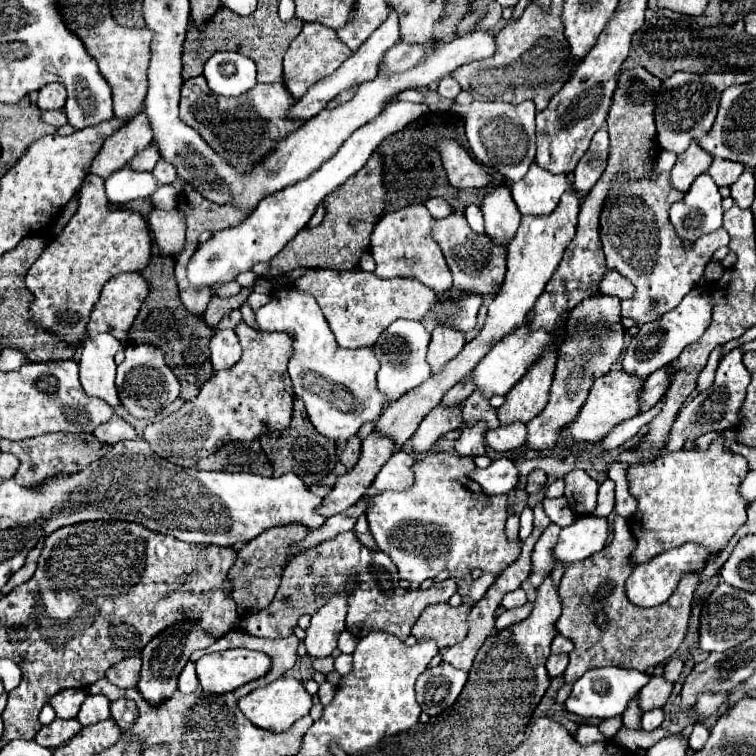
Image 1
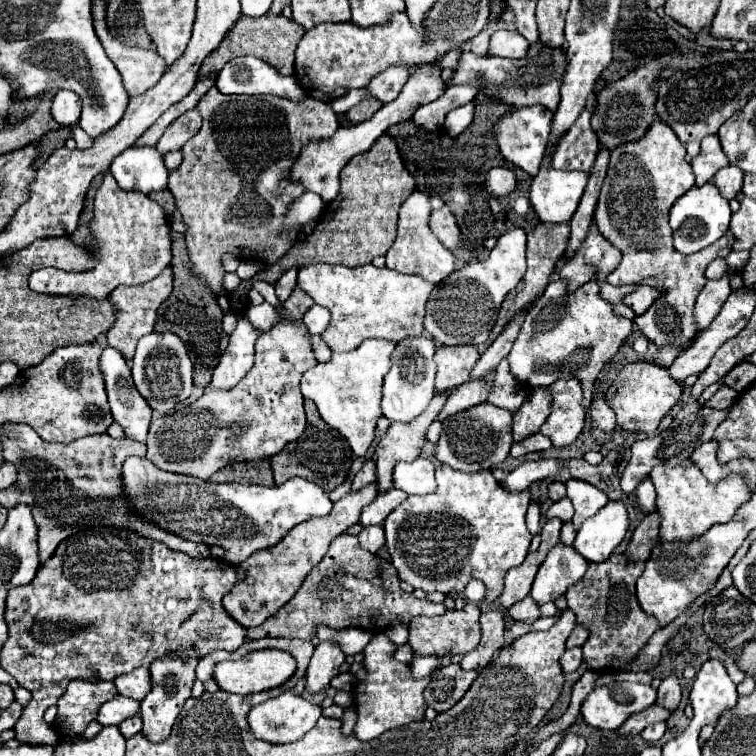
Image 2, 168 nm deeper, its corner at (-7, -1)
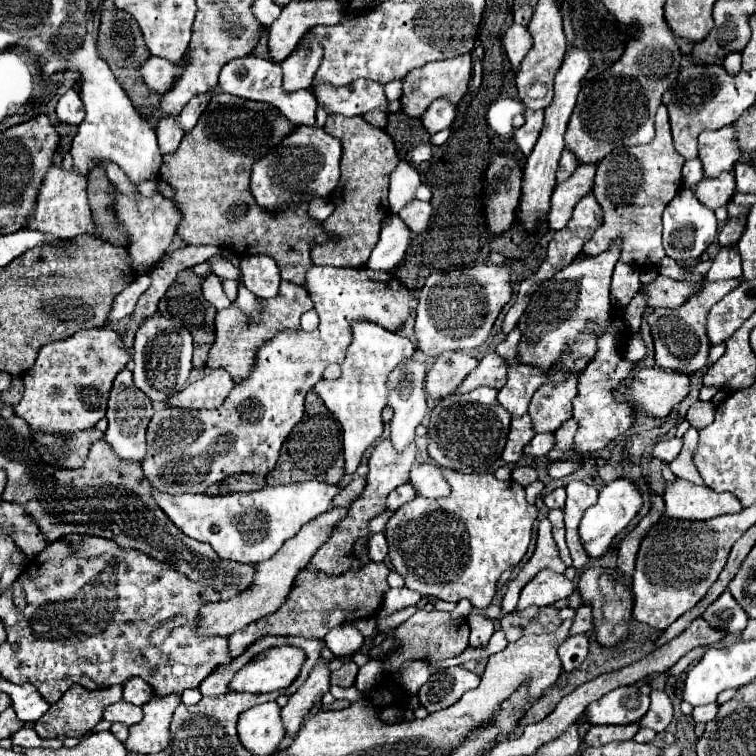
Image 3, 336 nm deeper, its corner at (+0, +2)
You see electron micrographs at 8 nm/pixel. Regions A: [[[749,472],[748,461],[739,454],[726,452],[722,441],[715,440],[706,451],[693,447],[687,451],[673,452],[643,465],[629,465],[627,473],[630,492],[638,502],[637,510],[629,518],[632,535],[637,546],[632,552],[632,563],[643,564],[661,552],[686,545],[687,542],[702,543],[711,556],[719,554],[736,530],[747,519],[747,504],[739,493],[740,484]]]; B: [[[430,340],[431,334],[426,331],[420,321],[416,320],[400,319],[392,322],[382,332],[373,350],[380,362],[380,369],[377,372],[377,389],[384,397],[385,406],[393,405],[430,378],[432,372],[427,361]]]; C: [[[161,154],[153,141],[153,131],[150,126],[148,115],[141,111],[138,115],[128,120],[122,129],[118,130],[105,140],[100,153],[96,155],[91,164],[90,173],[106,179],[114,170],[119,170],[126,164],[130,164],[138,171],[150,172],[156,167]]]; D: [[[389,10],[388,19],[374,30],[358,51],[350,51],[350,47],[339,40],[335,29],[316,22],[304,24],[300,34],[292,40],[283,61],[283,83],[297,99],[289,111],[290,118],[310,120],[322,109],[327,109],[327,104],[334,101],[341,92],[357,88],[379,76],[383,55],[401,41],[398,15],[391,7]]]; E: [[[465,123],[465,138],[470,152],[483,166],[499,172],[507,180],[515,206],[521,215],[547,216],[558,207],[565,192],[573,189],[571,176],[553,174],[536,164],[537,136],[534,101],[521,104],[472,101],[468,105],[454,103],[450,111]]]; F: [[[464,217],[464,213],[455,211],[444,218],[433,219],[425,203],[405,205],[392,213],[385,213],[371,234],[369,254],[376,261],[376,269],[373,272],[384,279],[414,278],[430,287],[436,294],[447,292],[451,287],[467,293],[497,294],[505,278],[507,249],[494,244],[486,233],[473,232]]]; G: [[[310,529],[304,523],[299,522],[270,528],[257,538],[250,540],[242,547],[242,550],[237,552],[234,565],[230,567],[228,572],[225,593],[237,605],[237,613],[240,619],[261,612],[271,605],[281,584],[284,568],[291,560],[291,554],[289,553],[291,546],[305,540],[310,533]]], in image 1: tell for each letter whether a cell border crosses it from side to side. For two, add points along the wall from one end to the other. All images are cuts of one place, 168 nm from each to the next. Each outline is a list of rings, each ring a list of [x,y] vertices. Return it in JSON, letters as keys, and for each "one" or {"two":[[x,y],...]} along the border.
{"A":"one","B":"one","C":{"two":[[152,140],[140,151],[129,163]]},"D":{"two":[[353,51],[338,67],[314,83],[297,99]]},"E":{"two":[[534,160],[525,174],[509,185]]},"F":{"two":[[433,219],[430,223],[431,237],[443,254],[452,276],[453,286]]},"G":"one"}

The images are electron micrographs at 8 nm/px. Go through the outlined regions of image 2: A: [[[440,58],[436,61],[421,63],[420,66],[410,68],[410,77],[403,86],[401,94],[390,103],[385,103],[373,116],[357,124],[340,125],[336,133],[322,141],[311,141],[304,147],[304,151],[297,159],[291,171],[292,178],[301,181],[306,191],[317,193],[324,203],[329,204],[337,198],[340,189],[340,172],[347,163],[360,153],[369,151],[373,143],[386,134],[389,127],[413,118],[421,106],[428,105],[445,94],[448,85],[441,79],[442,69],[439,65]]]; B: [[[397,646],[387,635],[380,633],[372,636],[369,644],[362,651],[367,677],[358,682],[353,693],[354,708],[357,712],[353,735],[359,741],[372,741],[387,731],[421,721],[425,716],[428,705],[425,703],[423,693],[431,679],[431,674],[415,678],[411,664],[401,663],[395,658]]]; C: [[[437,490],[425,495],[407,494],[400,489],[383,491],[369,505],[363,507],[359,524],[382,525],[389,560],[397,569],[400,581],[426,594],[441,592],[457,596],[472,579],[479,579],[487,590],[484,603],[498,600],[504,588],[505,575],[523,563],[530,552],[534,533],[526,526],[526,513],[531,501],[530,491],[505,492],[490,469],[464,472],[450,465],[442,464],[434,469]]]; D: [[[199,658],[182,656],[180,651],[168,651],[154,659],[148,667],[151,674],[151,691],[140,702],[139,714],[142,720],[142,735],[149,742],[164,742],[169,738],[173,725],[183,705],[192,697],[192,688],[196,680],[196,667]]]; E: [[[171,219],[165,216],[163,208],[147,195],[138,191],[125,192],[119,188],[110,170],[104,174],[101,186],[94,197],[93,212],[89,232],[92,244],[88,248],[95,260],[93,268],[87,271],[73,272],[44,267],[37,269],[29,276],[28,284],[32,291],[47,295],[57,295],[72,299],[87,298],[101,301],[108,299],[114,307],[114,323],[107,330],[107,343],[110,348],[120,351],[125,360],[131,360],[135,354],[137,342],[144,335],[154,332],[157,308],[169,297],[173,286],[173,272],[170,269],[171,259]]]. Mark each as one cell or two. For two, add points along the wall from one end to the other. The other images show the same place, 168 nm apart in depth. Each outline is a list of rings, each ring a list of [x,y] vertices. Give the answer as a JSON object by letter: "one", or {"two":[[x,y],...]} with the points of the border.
{"A":"one","B":"one","C":{"two":[[408,494],[382,521],[382,524]]},"D":"one","E":{"two":[[169,266],[147,282],[131,285],[119,284],[106,298]]}}

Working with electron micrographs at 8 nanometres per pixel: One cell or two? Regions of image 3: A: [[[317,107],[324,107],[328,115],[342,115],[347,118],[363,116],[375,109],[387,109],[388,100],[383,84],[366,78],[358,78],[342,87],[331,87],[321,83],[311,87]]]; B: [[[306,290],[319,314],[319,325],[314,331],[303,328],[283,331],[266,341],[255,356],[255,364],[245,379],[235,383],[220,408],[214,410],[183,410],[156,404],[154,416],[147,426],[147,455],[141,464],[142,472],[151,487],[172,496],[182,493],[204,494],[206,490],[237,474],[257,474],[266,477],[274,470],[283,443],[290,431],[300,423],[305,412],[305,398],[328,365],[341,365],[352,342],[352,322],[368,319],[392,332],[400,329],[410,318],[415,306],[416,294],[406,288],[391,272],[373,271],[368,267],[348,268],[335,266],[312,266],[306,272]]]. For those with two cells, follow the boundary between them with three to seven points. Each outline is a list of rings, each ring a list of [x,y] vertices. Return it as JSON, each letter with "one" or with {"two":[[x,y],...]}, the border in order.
{"A":"one","B":"one"}

